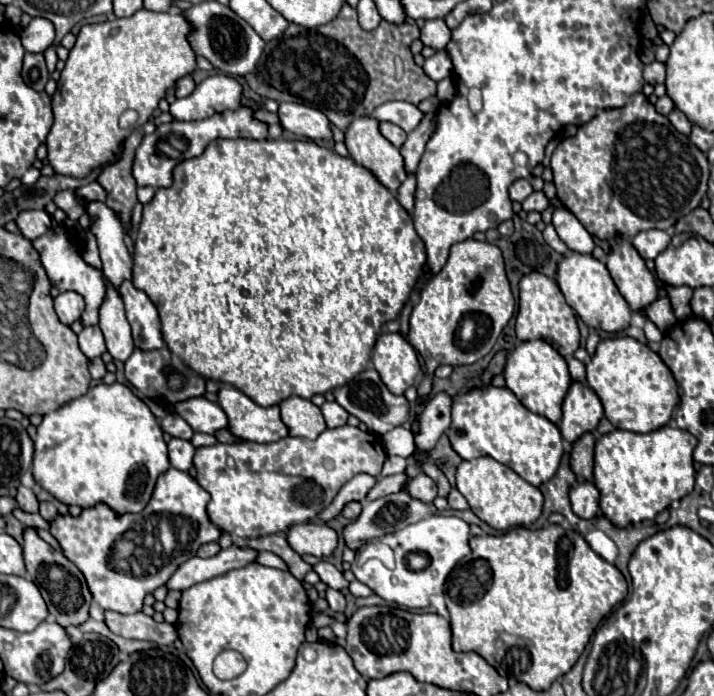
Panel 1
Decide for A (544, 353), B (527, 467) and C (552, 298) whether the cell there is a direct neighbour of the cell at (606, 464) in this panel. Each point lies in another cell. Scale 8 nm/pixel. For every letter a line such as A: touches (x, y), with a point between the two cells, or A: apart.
A: apart
B: apart
C: apart

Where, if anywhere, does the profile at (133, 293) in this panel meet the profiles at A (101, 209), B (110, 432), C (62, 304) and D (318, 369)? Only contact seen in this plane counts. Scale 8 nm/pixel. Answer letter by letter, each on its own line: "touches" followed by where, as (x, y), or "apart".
A: touches (122, 283)
B: apart
C: apart
D: touches (155, 307)

